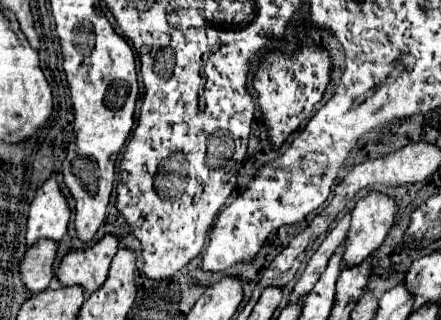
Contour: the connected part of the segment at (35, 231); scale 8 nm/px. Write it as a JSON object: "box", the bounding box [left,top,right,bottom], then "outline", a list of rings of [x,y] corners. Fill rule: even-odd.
{"box":[25,177,71,245],"outline":[[[51,177],[43,183],[43,187],[35,193],[35,199],[31,201],[25,233],[27,245],[33,245],[43,237],[61,241],[61,237],[67,233],[69,219],[71,211],[67,207],[67,199],[59,191],[55,177]]]}

